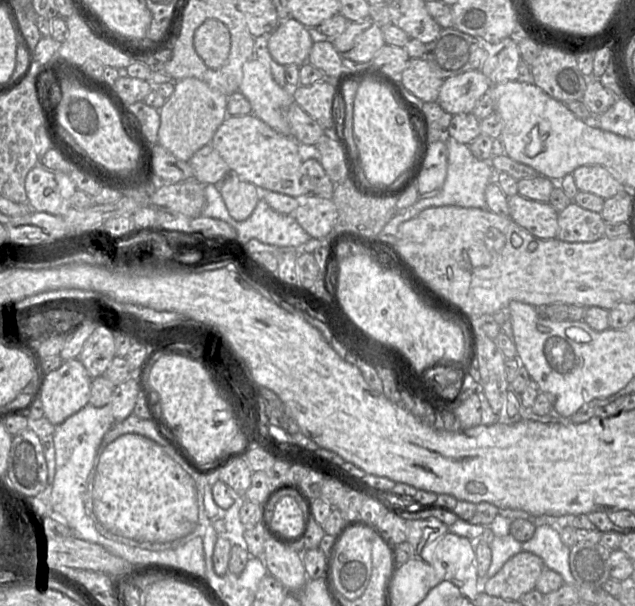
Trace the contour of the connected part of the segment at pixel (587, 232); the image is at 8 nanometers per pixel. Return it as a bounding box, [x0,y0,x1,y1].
[557,201,605,242]

